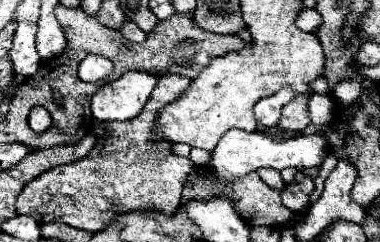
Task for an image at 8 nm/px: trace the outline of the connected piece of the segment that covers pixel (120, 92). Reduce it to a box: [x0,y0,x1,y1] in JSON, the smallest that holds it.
[91,71,157,121]

